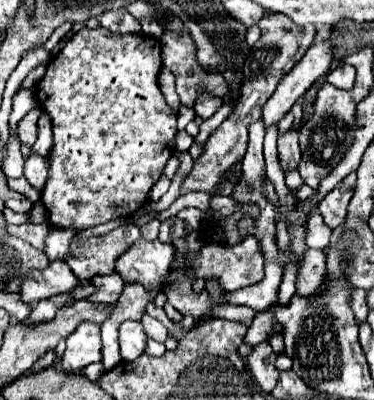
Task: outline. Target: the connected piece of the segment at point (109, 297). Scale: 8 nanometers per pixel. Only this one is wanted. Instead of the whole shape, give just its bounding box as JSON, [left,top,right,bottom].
[87,273,123,305]

